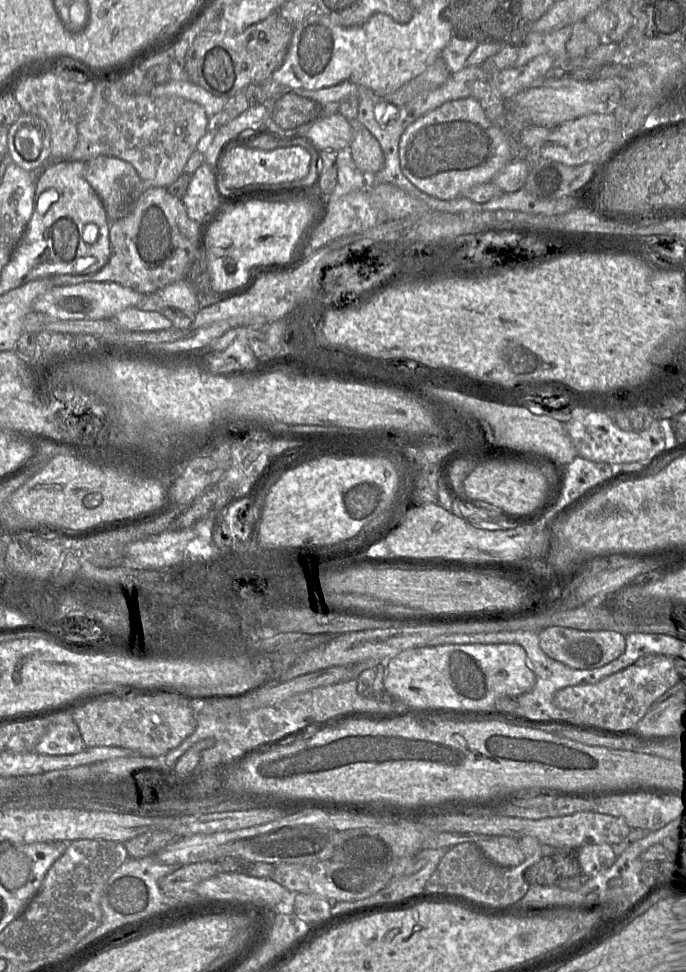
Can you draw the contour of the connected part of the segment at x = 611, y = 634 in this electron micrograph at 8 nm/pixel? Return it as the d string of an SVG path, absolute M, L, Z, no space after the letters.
M561 626L548 627L539 633L539 645L551 659L570 668L592 670L617 659L625 650L625 636L615 631L582 631Z

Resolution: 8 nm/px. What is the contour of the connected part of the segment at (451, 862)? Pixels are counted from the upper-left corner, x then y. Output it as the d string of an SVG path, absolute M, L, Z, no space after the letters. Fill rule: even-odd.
M526 836L519 838L524 861L515 867L501 867L489 860L476 843L459 843L447 850L437 865L437 868L426 882L425 891L430 895L453 895L474 902L487 909L515 907L527 893L529 884L525 880L525 871L543 857L543 844L537 839Z

